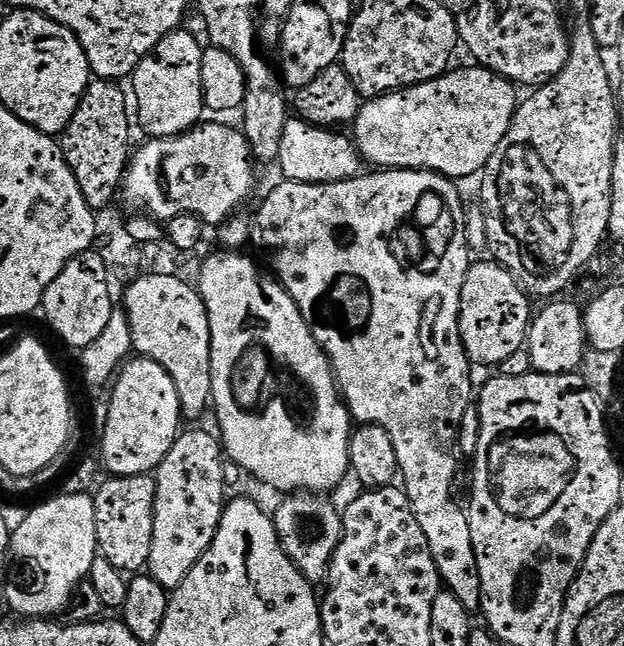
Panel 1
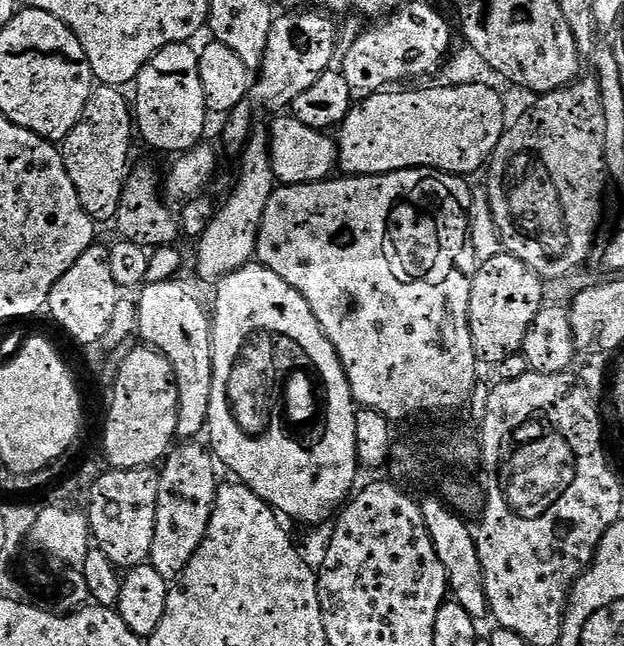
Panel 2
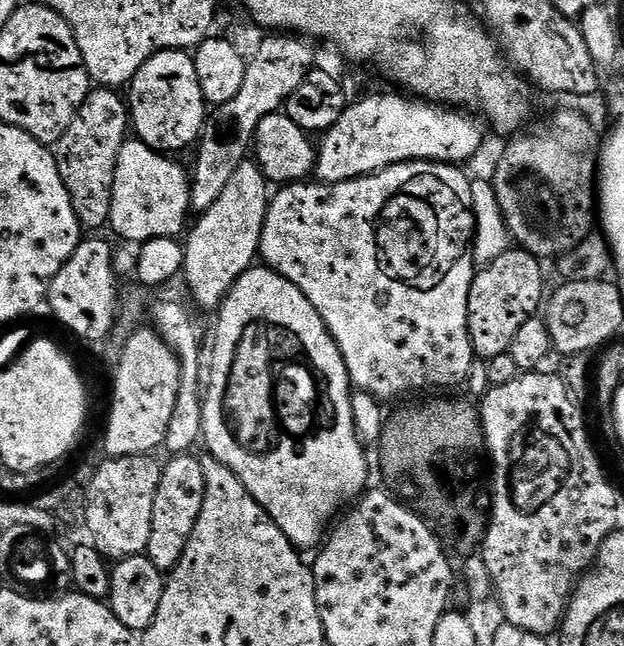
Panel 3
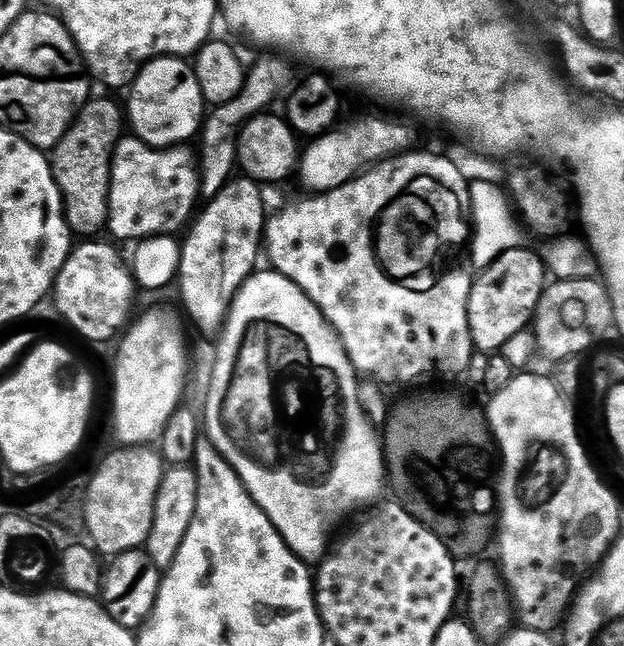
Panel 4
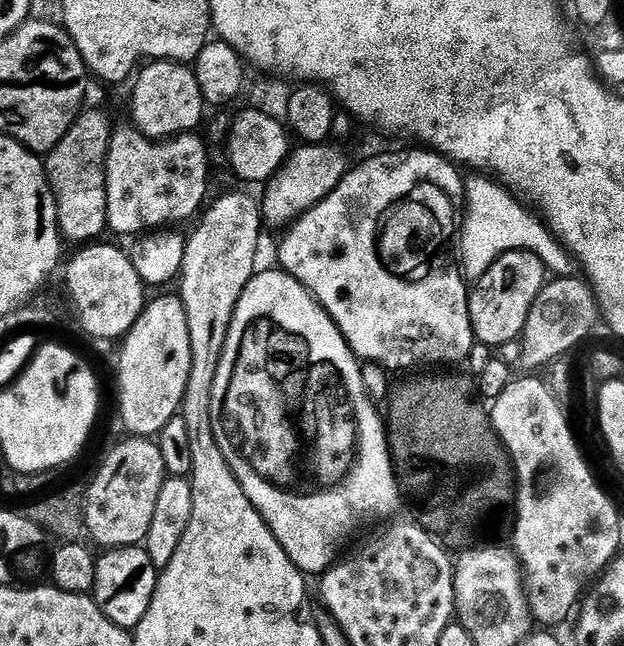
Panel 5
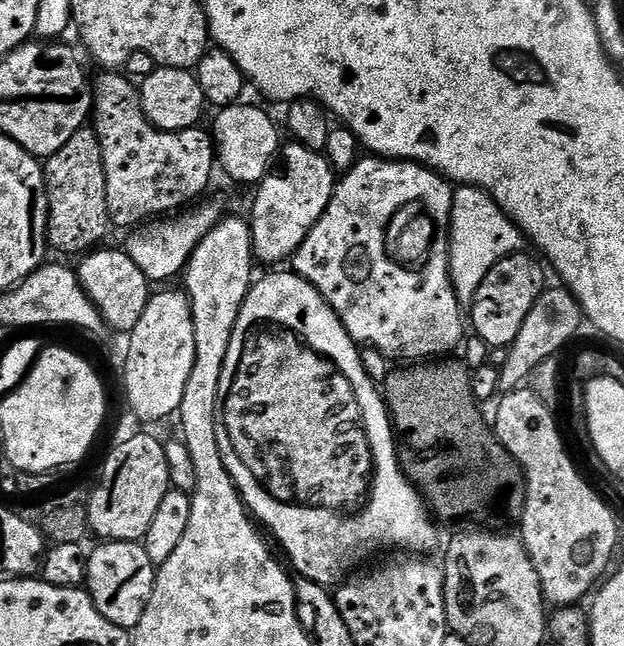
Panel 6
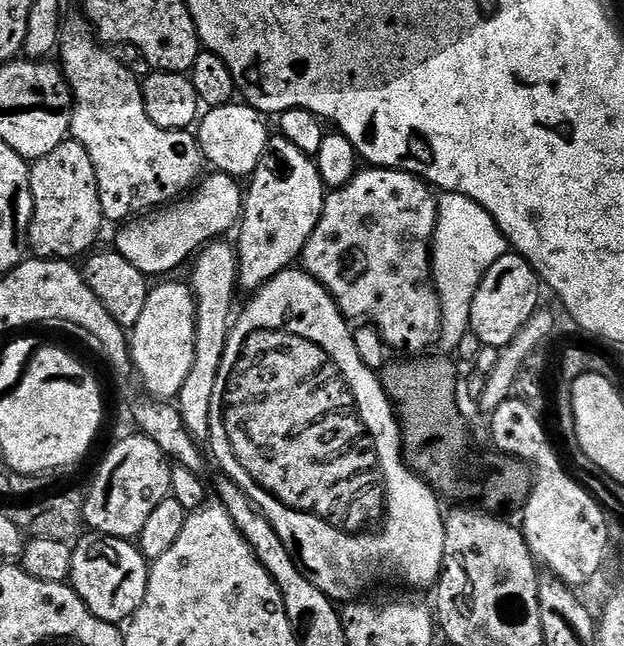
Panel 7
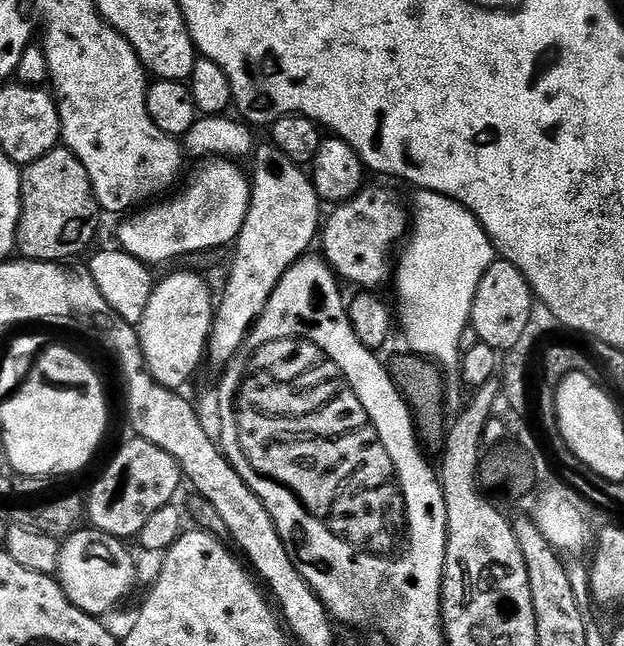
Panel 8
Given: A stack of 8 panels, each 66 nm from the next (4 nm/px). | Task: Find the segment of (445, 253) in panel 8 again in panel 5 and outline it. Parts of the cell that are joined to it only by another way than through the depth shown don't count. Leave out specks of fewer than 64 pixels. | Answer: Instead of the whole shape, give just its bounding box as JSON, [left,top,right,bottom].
[458,174,573,281]

